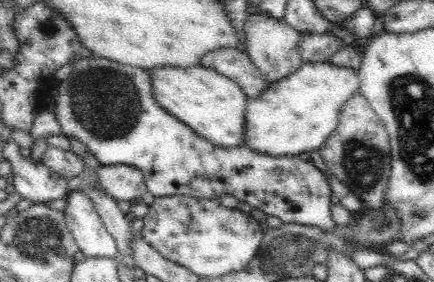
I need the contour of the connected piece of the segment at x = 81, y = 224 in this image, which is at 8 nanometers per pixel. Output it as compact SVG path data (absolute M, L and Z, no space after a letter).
M68 190L66 208L67 233L72 234L85 257L119 259L114 237L106 230L93 202L81 190Z

